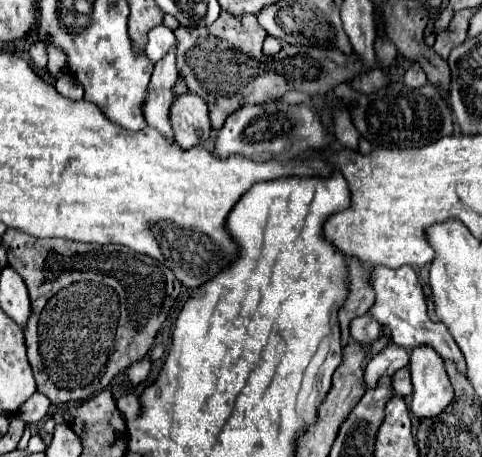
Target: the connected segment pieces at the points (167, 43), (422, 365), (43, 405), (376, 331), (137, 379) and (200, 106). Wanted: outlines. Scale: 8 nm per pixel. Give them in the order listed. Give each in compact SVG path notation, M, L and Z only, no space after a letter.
M158 25L156 29L150 31L150 39L148 39L148 45L146 45L146 55L152 63L158 63L170 49L174 49L174 45L176 45L174 33L168 27Z
M420 345L410 353L410 371L414 385L410 403L412 413L418 419L434 417L454 397L454 389L444 369L444 359L432 351L430 345Z
M34 393L18 411L18 417L26 423L36 423L40 421L46 413L48 413L48 407L50 407L50 401L48 397L40 395L40 393Z
M370 311L350 321L350 337L360 345L370 345L376 339L382 339L384 333L386 333L384 325L378 323Z
M142 359L142 361L132 363L132 365L124 371L124 375L126 375L126 379L128 379L132 385L138 385L138 383L142 383L142 381L148 377L148 371L150 371L150 359Z
M194 93L176 97L170 109L170 117L172 117L176 143L182 149L190 149L208 141L212 125L204 99L196 97Z

